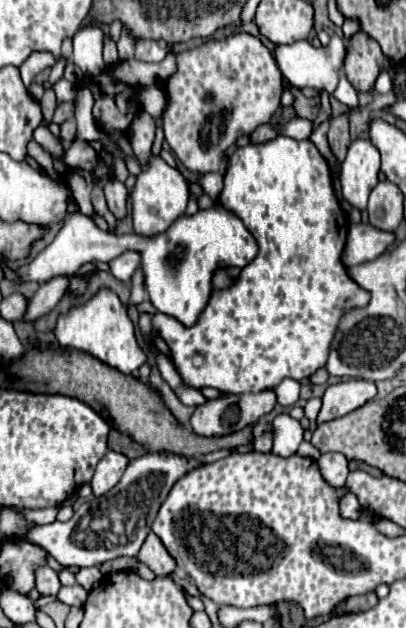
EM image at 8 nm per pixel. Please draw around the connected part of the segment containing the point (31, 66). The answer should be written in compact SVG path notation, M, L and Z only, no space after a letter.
M34 52L30 54L24 64L20 66L20 74L22 74L22 82L28 86L28 80L32 80L38 72L42 72L44 68L54 66L54 56L50 52Z

